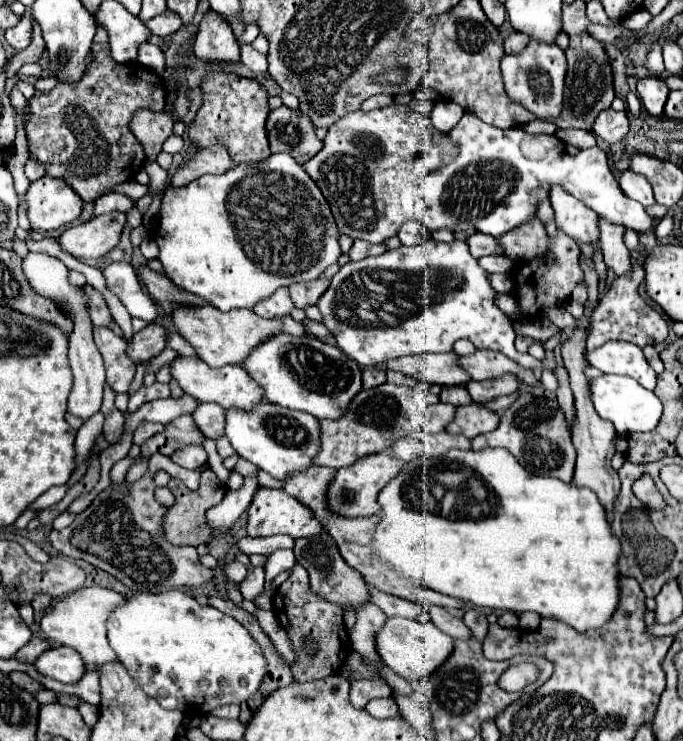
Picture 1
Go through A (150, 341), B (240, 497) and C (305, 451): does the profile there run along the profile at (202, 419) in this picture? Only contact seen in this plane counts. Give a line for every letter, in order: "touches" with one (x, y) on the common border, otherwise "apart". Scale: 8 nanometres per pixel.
A: apart
B: apart
C: touches (225, 421)

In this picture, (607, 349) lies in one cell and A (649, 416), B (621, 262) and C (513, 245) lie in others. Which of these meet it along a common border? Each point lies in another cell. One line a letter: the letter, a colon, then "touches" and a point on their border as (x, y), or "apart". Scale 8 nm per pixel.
A: touches (630, 377)
B: apart
C: apart

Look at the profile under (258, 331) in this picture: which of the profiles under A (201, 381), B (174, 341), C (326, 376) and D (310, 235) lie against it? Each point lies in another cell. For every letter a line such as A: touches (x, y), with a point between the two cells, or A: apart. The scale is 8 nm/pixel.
A: touches (217, 367)
B: touches (188, 342)
C: touches (272, 338)
D: touches (229, 309)

